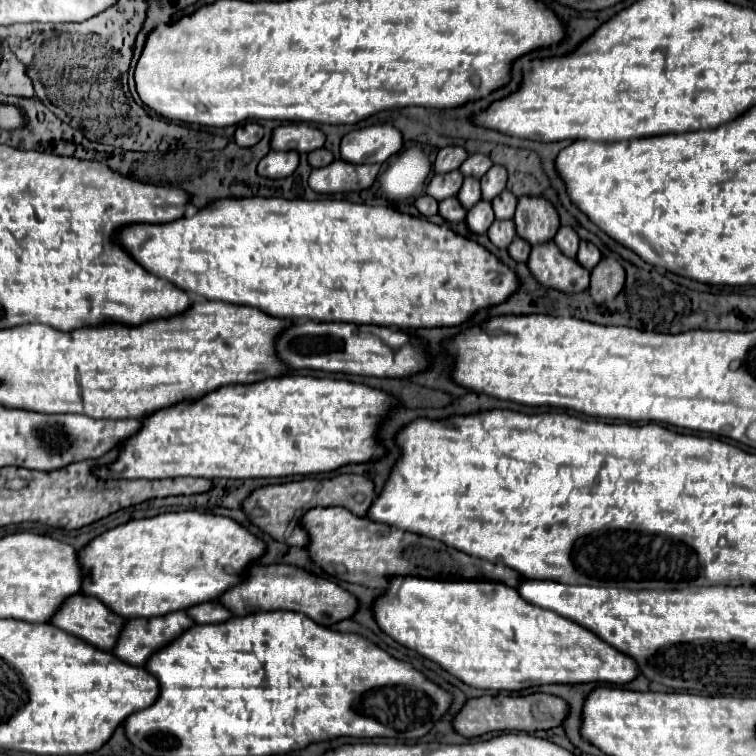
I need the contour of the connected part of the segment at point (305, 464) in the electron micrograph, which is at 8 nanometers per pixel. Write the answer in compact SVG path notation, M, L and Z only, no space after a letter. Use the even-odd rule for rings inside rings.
M279 376L255 384L221 386L201 398L183 400L141 418L141 428L131 438L119 442L123 454L111 466L99 466L99 478L285 478L297 474L331 472L349 462L367 462L379 458L383 450L375 442L377 422L393 408L397 400L381 390L363 384L313 378L313 376Z

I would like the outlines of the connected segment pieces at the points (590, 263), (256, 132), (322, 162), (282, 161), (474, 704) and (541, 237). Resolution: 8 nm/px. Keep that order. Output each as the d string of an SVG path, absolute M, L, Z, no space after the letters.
M581 242L579 252L577 252L577 262L583 264L587 270L593 270L599 260L601 260L601 252L597 250L597 246L593 246L589 242Z
M247 122L235 130L235 142L239 146L255 146L263 138L263 128L255 122Z
M319 148L309 154L309 164L313 168L323 168L323 166L329 166L331 162L333 162L333 154L327 148Z
M269 152L265 158L261 158L257 174L265 178L287 178L297 170L297 166L299 166L297 152Z
M543 692L525 694L525 696L499 694L499 696L481 696L481 698L467 700L451 724L453 724L453 730L465 738L481 736L481 734L493 732L493 730L535 732L535 730L549 730L553 726L559 726L565 712L567 712L567 702L563 702L561 698L551 696L551 694L543 694Z
M523 196L517 204L515 216L517 236L527 240L531 246L551 242L559 230L559 216L555 208L543 198Z

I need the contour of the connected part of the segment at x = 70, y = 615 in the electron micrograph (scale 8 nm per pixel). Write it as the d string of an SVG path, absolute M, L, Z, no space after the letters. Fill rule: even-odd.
M73 594L51 616L49 624L93 644L99 650L111 650L123 628L125 618L113 614L93 596Z

